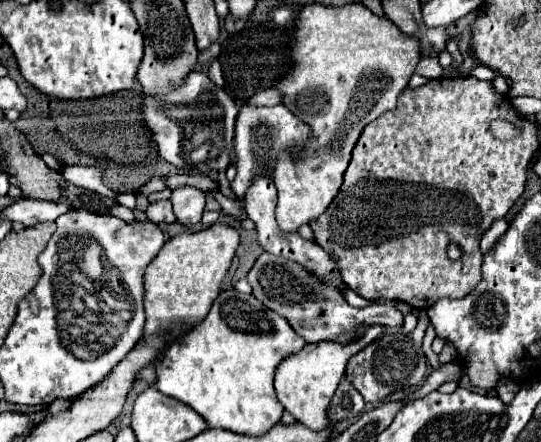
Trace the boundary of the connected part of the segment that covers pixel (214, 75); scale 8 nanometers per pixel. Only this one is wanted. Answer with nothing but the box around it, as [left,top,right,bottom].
[209,61,225,89]

